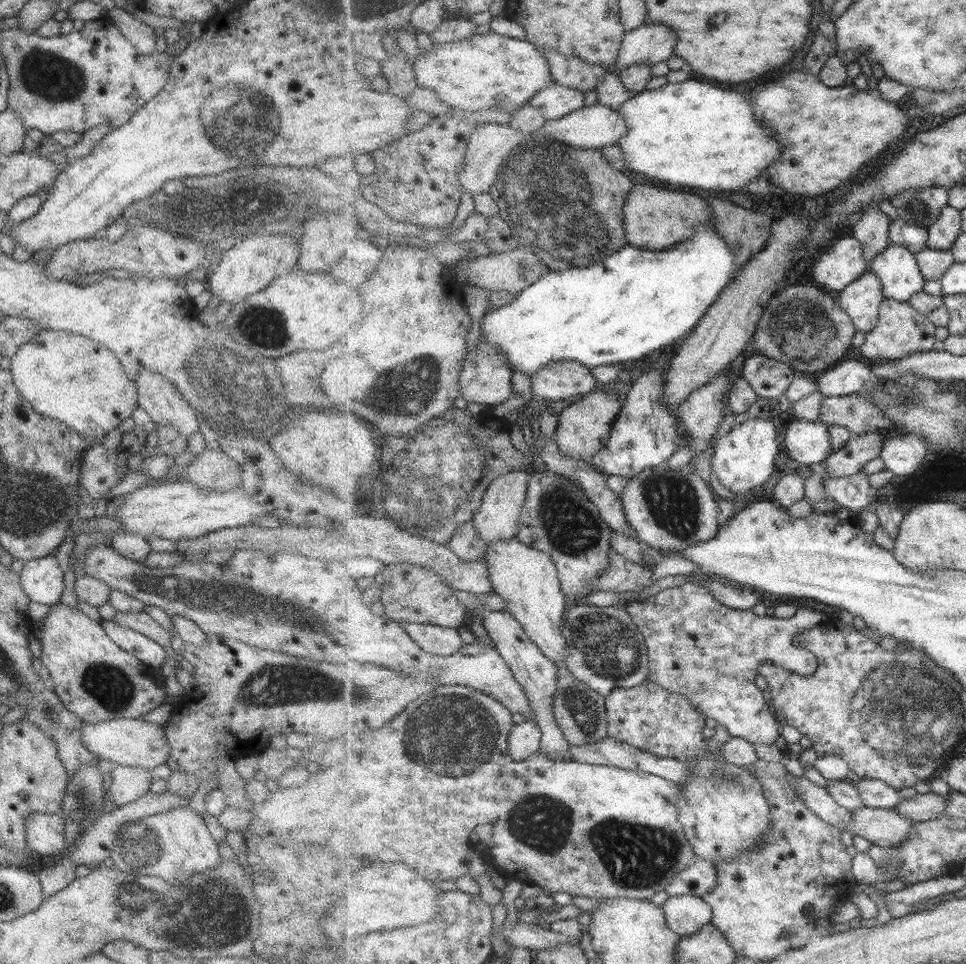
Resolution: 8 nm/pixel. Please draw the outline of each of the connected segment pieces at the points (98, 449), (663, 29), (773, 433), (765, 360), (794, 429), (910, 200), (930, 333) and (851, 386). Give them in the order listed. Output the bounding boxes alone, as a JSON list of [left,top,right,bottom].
[[78,443,120,499],[617,23,680,71],[712,418,781,494],[742,354,797,398],[784,420,835,468],[889,187,949,229],[860,297,935,358],[817,359,875,397]]

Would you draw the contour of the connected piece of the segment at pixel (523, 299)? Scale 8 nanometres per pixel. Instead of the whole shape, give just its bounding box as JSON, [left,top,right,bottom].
[481,225,736,378]

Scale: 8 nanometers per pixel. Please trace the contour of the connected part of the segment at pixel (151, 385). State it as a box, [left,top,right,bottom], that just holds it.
[136,367,199,438]

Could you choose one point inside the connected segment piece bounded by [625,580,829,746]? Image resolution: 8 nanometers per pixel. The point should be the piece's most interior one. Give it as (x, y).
(699, 648)

